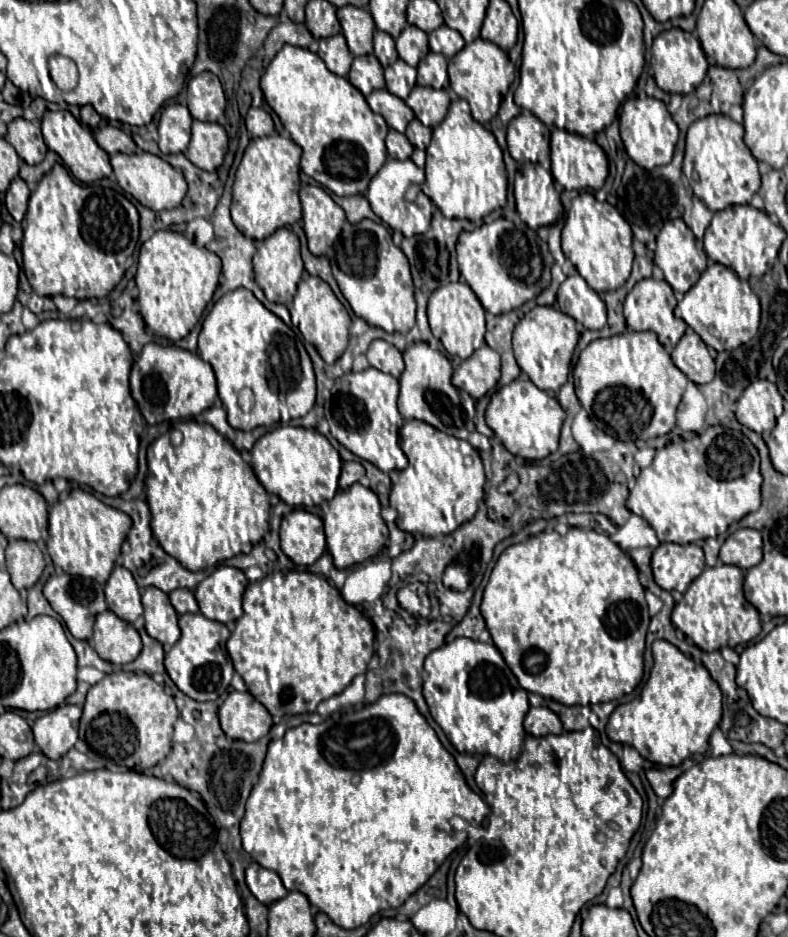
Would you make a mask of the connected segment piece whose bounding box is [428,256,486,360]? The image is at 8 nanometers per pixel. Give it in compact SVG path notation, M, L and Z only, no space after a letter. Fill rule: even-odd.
M450 256L449 260L449 282L446 286L436 288L436 292L432 292L428 300L428 320L434 336L444 344L448 354L466 360L474 350L478 350L484 344L484 334L486 334L484 308L478 296L472 292L472 288L461 279L457 258L454 261ZM453 277L460 277L459 281L453 281Z

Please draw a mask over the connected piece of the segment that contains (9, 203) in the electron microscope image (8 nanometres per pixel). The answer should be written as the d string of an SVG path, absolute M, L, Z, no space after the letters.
M22 178L12 180L12 184L10 184L8 192L6 192L6 208L14 216L14 220L22 222L22 218L26 214L28 198L30 198L30 190L28 190L26 182Z

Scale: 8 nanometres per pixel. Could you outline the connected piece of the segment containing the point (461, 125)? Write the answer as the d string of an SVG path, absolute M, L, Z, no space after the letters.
M466 100L450 104L446 118L432 130L432 142L426 148L425 180L422 192L442 210L446 218L482 220L506 204L508 176L502 150L490 130L470 116Z

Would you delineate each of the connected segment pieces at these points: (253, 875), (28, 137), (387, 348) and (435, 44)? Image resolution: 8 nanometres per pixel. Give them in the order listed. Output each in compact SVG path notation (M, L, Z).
M252 862L246 868L246 884L262 904L272 904L288 894L280 876L274 870L262 868L258 862Z
M14 118L8 124L6 140L14 146L14 150L26 164L40 164L48 152L40 128L24 118Z
M374 340L366 352L370 366L374 366L380 372L388 372L394 378L400 378L402 370L404 370L404 362L402 362L402 354L398 348L394 348L392 344L388 344L386 340Z
M446 24L429 34L430 51L440 53L446 58L452 58L456 52L460 52L460 48L464 48L464 44L466 42L460 36L460 32L448 28Z

